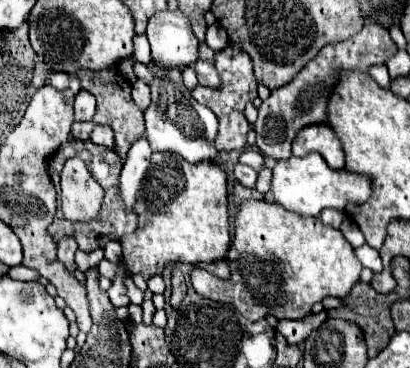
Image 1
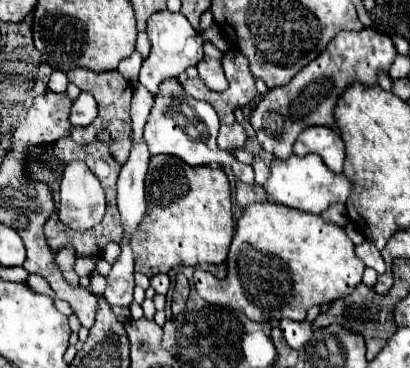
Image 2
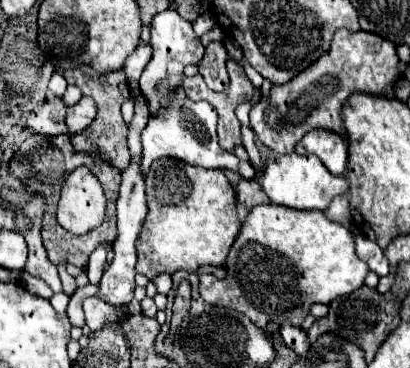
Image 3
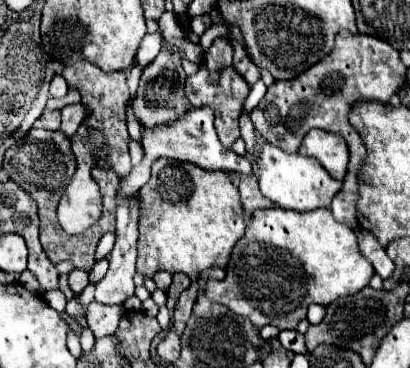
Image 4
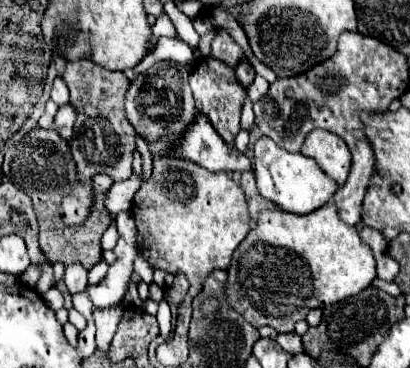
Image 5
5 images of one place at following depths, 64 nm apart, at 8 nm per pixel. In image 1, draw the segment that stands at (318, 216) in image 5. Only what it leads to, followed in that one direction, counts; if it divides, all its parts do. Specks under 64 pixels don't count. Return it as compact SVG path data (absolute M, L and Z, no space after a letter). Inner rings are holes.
M246 200L240 206L240 212L236 214L234 222L234 240L230 246L230 272L232 276L228 280L220 280L216 276L210 276L210 272L204 272L202 268L194 268L190 280L200 296L222 304L232 304L248 320L262 320L268 314L276 316L278 320L300 320L310 314L310 308L316 302L322 302L328 296L344 298L360 280L362 264L360 260L356 260L354 248L344 238L344 234L332 226L322 224L320 218L294 214L276 202Z

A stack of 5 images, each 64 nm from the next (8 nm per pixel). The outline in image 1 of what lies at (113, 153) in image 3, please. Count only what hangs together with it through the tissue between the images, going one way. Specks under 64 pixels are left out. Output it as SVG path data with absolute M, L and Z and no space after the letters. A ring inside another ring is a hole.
M78 70L76 78L80 80L80 86L84 90L88 90L96 102L98 102L98 110L96 116L92 118L92 124L74 124L72 126L72 138L76 140L88 140L90 132L94 130L94 126L98 124L108 124L116 134L114 134L114 146L116 148L128 148L134 144L134 140L138 140L140 136L144 136L144 120L140 110L136 110L132 98L130 98L130 86L128 84L120 84L120 74L116 70L100 70L100 72L92 72L92 70Z

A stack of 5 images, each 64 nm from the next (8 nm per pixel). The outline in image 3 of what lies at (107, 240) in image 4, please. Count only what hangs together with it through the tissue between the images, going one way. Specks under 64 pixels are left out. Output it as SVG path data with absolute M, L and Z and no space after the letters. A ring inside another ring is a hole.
M102 242L90 256L90 262L88 262L88 279L90 284L98 284L100 282L100 276L104 272L104 264L106 264L106 254L110 252L110 242Z

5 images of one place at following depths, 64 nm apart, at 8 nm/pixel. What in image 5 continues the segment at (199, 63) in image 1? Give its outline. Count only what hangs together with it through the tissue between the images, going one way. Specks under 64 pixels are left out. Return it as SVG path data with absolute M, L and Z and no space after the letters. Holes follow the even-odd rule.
M218 28L216 36L212 40L212 58L218 58L220 62L228 64L230 68L236 68L238 62L246 58L246 54L226 28Z

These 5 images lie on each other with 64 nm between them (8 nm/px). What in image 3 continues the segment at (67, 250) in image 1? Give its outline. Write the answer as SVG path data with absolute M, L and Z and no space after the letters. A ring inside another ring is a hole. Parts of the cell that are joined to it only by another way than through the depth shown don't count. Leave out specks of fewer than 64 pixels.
M58 264L58 272L60 272L60 280L62 280L62 290L64 290L64 294L72 296L74 290L76 290L76 282L74 282L74 278L66 272L64 264Z

